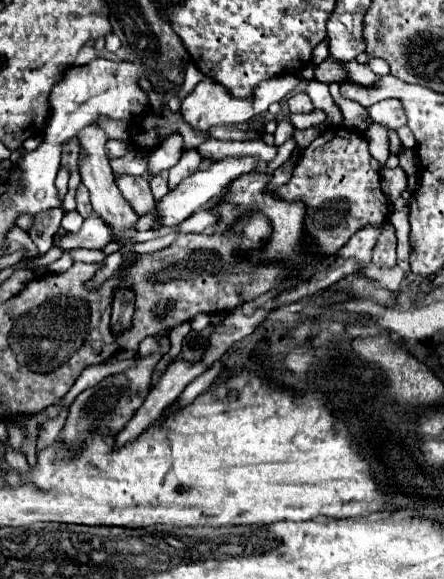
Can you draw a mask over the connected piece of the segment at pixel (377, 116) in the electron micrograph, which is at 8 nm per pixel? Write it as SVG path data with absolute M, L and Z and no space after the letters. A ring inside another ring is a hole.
M381 100L367 110L375 124L381 124L389 130L397 130L397 128L405 126L405 112L403 112L399 100Z

